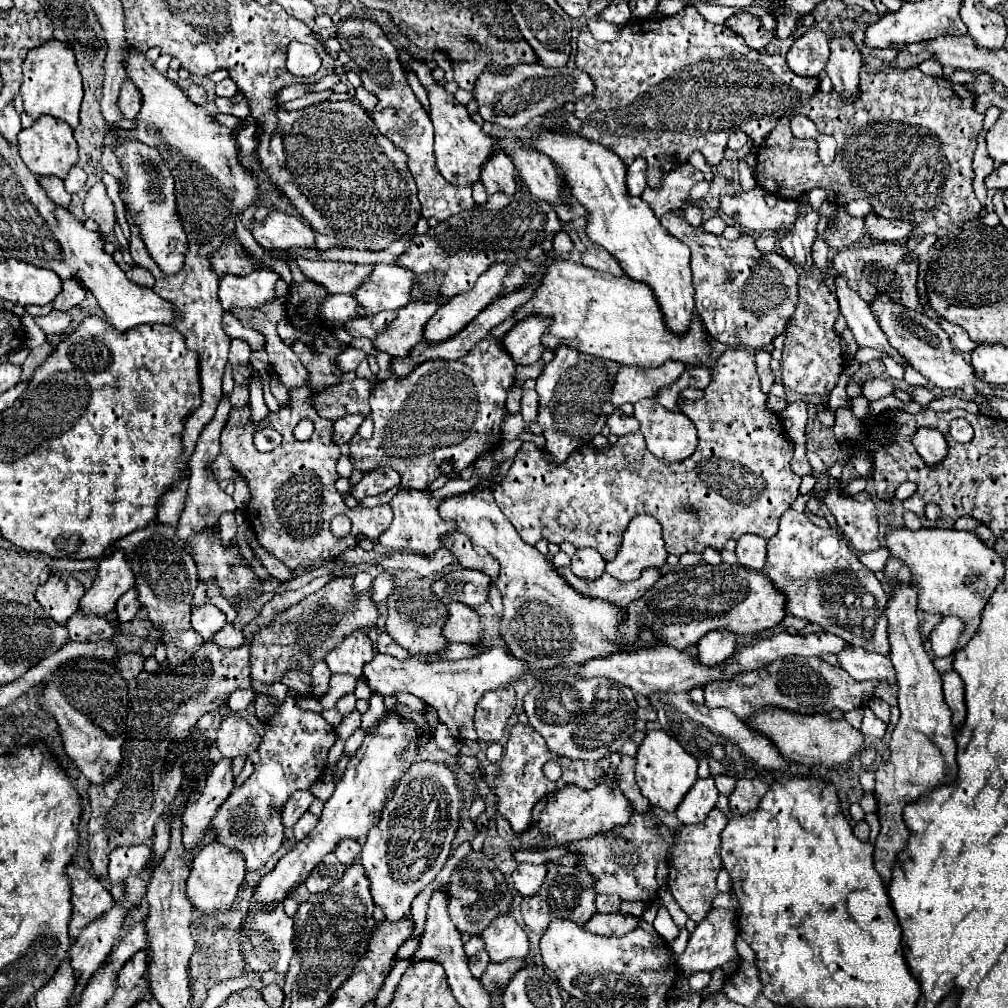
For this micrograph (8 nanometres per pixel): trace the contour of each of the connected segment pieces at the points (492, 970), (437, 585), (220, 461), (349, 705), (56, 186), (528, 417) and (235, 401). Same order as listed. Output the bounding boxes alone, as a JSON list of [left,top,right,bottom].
[[480,960,526,992],[432,568,490,608],[212,454,236,482],[336,694,356,716],[39,176,72,206],[520,380,538,424],[230,384,249,408]]

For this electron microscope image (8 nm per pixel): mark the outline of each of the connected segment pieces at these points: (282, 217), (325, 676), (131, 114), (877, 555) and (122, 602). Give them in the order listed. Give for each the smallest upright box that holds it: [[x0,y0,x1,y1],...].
[[252,210,318,250],[310,660,330,698],[118,80,140,118],[866,552,888,572],[116,588,140,624]]

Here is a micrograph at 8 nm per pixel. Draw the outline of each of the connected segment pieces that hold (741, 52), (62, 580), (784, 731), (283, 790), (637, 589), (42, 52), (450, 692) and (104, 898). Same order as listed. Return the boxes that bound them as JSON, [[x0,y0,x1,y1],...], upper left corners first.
[[576,8,818,188],[36,574,84,626],[744,706,864,768],[212,692,336,870],[558,568,662,608],[20,40,84,128],[362,648,530,740],[66,866,114,942]]

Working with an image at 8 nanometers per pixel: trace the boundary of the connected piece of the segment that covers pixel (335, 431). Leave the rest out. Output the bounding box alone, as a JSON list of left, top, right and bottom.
[332,414,364,446]

